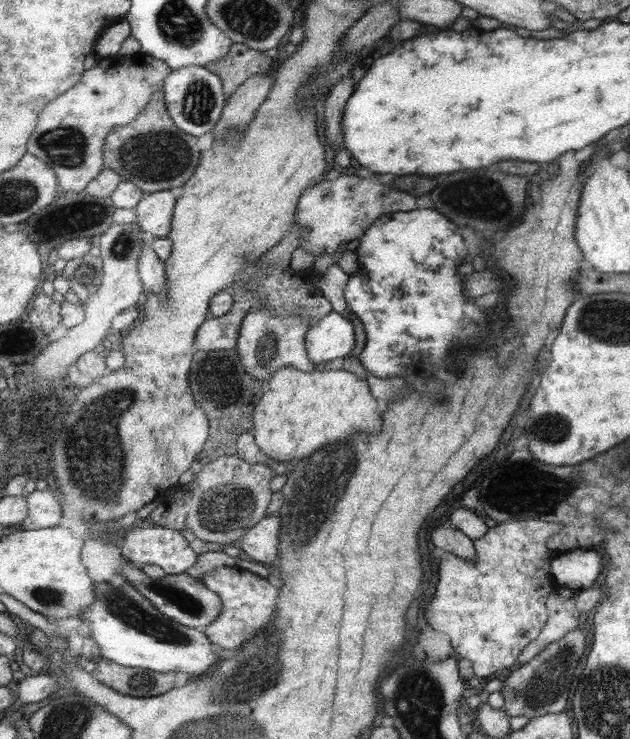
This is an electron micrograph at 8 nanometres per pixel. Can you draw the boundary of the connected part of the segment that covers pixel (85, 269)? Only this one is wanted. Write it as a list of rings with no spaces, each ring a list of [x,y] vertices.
[[[85,254],[80,258],[69,260],[63,270],[63,276],[69,282],[69,287],[85,304],[94,295],[104,276],[101,257]]]

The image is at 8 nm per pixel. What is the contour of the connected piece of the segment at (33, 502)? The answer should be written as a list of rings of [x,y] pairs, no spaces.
[[[35,490],[27,496],[28,518],[20,525],[25,530],[39,530],[54,528],[60,524],[63,513],[60,505],[60,494],[54,494],[44,490]]]

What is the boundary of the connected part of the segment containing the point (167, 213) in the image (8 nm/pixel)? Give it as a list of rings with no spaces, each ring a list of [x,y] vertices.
[[[171,191],[144,194],[136,205],[137,224],[153,238],[168,237],[173,230],[177,198]]]

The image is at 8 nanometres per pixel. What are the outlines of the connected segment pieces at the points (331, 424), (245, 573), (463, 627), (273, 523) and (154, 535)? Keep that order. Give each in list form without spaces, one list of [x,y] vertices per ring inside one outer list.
[[[282,367],[265,383],[264,395],[254,411],[255,443],[266,456],[284,465],[352,432],[380,432],[382,414],[370,389],[355,373],[344,369],[302,372]]]
[[[222,566],[204,573],[199,579],[222,600],[222,614],[204,630],[205,636],[220,648],[236,650],[244,641],[259,634],[265,626],[269,626],[274,621],[278,611],[276,603],[280,590],[266,578],[239,567]]]
[[[541,519],[505,521],[490,528],[482,538],[473,541],[477,549],[477,564],[461,560],[450,553],[445,553],[440,558],[439,582],[434,600],[426,608],[426,618],[434,631],[450,637],[457,656],[472,662],[475,676],[486,678],[492,674],[506,673],[518,660],[522,650],[538,638],[546,625],[546,599],[557,586],[550,576],[552,564],[548,557],[548,539],[558,533],[560,527],[562,526]]]
[[[277,514],[268,515],[265,520],[250,528],[239,540],[243,556],[264,565],[278,564],[278,543],[281,542],[282,525]]]
[[[148,521],[140,523],[126,535],[120,533],[118,545],[121,556],[127,562],[142,566],[157,565],[164,569],[166,574],[182,574],[198,563],[198,555],[179,531],[157,527]]]

